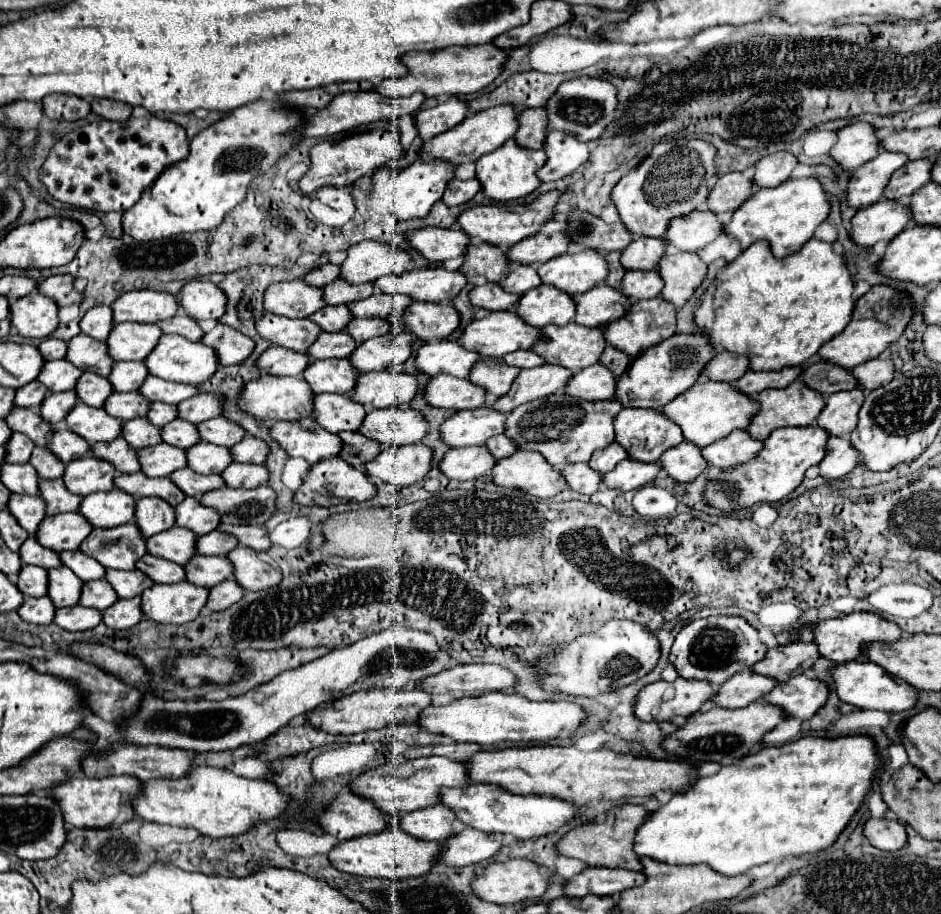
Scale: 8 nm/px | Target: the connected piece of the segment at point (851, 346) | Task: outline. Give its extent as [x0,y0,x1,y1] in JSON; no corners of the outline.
[819,285,913,369]

